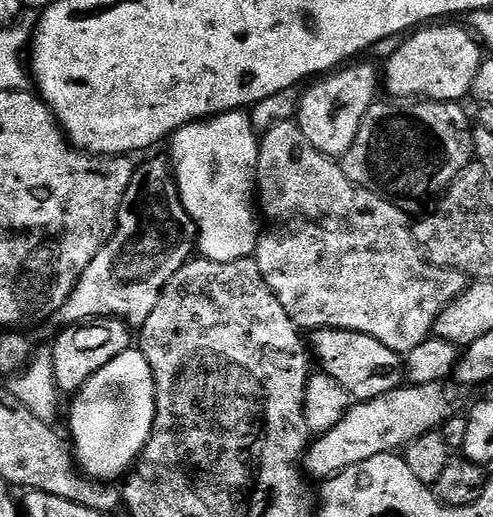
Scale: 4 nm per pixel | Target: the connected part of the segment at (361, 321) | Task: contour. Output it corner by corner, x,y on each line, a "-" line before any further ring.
297,121
277,122
275,126
270,126
261,135
258,144
256,198
260,203
260,214
264,219
265,229
258,235
258,249
254,251
252,257
258,263
264,280
272,288
276,300
280,300
280,304
284,304
284,312
288,312
294,325
303,331
313,332
324,328
340,328
352,332
364,332
364,336
372,336
376,340
380,340
380,344
388,344
388,348
392,348
392,352
405,356
411,354
425,338
434,334
434,324
440,312
456,296
462,294
468,285
467,275
461,274
459,270
440,268
436,264
427,262
419,252
418,245
414,243
412,222
411,219
406,219
406,214
402,211
405,209
399,203
392,202
388,198
381,198
376,192
366,190
362,186
357,186
352,180
348,180
348,176
344,176
341,165
335,159
312,148
312,144
308,144
304,132
300,132

